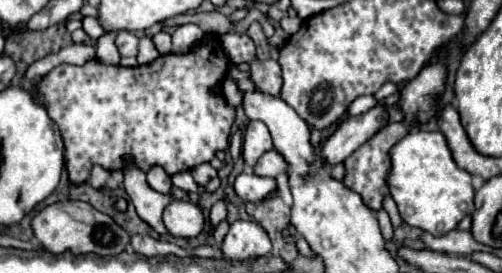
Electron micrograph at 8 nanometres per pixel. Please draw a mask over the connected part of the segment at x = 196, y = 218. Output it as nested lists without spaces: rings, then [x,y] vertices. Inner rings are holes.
[[[172,201],[164,209],[164,225],[174,237],[196,237],[204,227],[204,215],[194,203]]]

